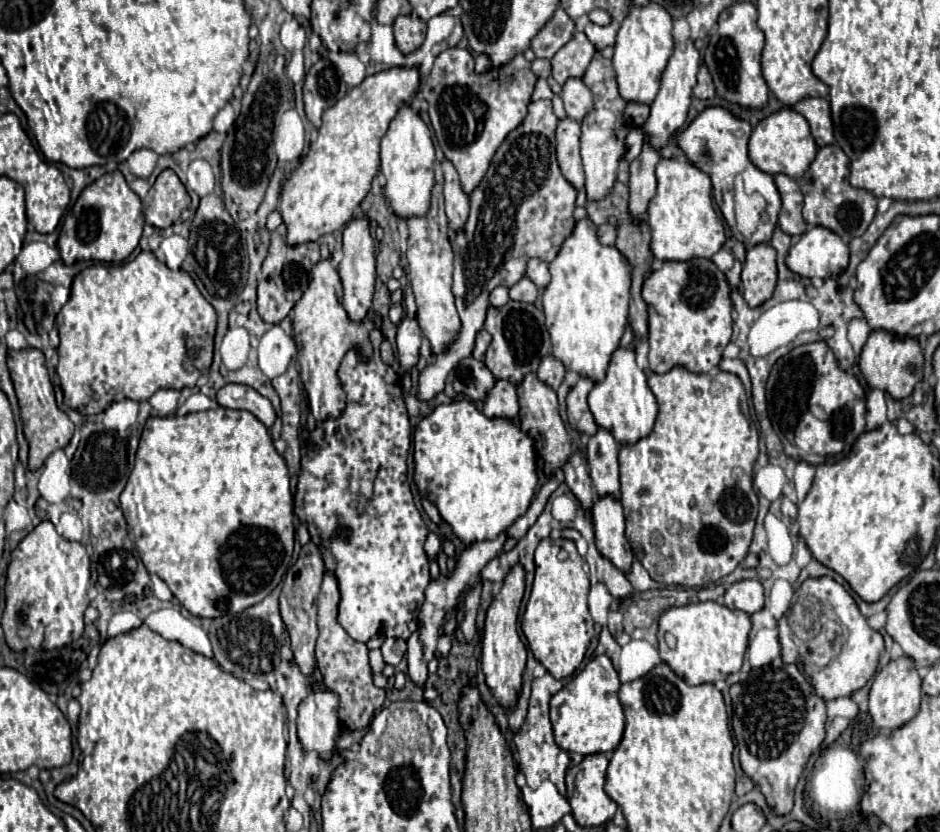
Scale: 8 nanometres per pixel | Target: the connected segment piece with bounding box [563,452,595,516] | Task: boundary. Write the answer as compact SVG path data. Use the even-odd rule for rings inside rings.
M575 452L569 458L569 462L563 466L563 472L565 472L565 484L575 494L575 498L579 500L579 504L587 512L587 516L591 516L591 508L593 508L595 496L591 492L589 472L587 472L585 464L581 462L581 454L579 452Z

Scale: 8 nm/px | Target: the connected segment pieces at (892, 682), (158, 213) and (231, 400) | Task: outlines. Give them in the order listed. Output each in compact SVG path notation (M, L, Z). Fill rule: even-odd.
M909 656L891 660L877 672L869 690L869 714L879 728L889 730L899 728L899 724L905 724L919 712L919 702L921 702L921 676Z
M163 170L143 200L145 222L155 228L169 228L179 220L191 198L173 170Z
M227 384L217 392L217 402L225 408L237 408L255 414L267 428L271 428L271 424L275 422L275 410L271 402L251 386Z

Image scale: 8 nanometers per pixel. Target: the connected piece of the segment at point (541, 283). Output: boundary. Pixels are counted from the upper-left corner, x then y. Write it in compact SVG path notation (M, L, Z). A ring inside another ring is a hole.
M537 258L529 260L529 264L527 264L527 278L533 280L539 288L545 288L545 286L549 284L549 280L551 280L551 276L549 276L549 268L547 268L547 262L537 260Z

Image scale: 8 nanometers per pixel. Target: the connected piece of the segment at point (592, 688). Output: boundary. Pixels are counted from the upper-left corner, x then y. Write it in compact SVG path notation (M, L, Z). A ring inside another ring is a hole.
M595 656L587 662L587 666L557 694L553 694L551 706L551 724L555 742L577 756L587 756L591 752L613 752L615 744L623 738L625 716L619 704L619 674L615 672L611 660L607 656Z

